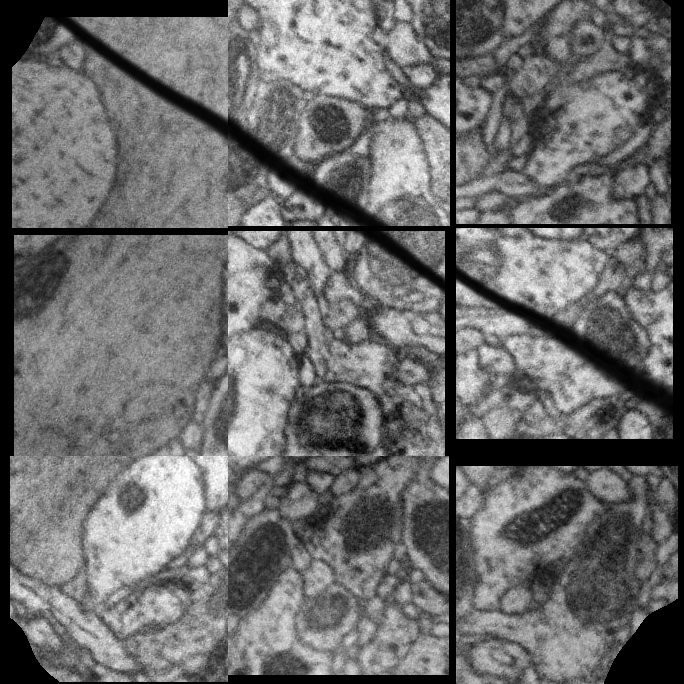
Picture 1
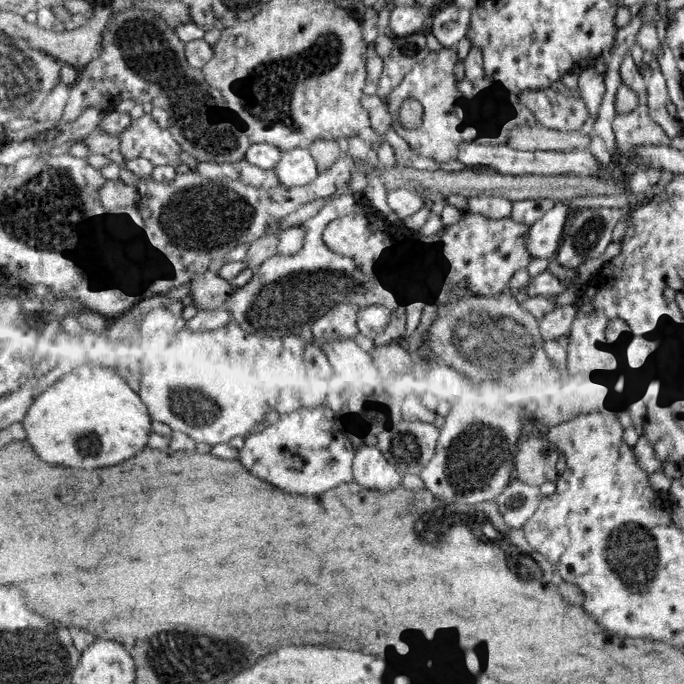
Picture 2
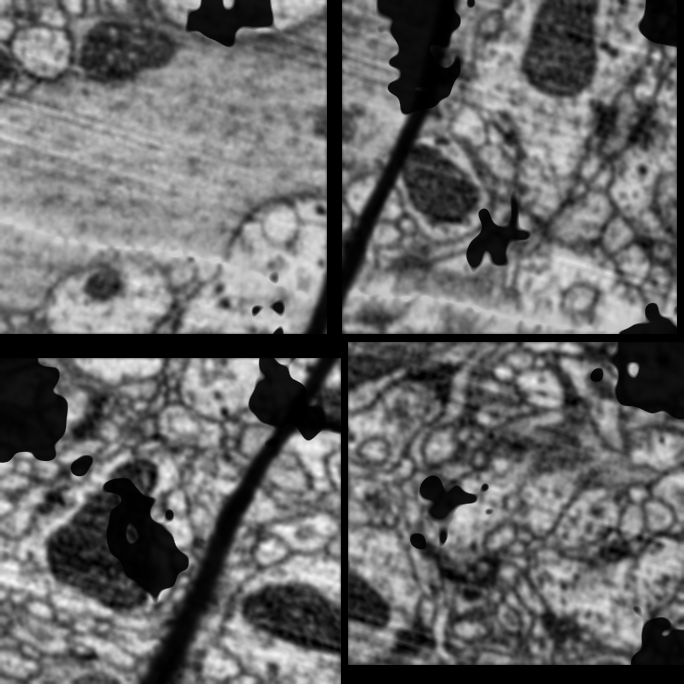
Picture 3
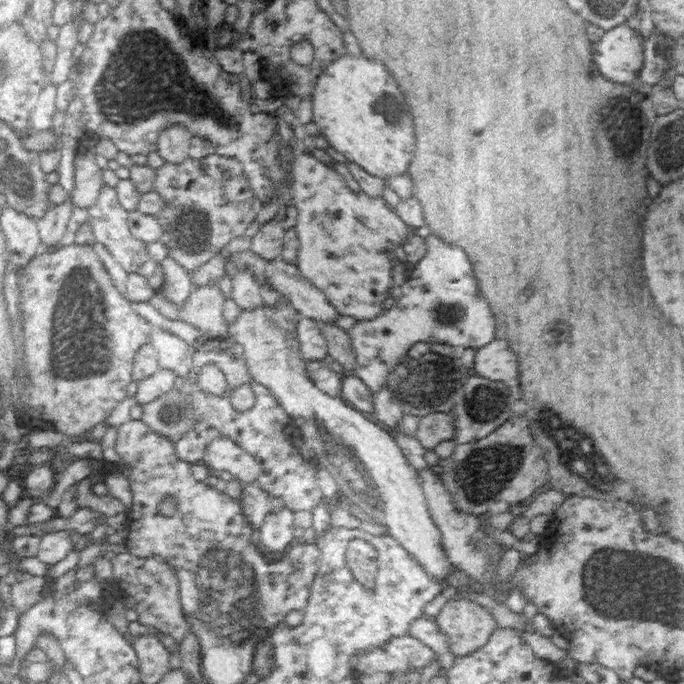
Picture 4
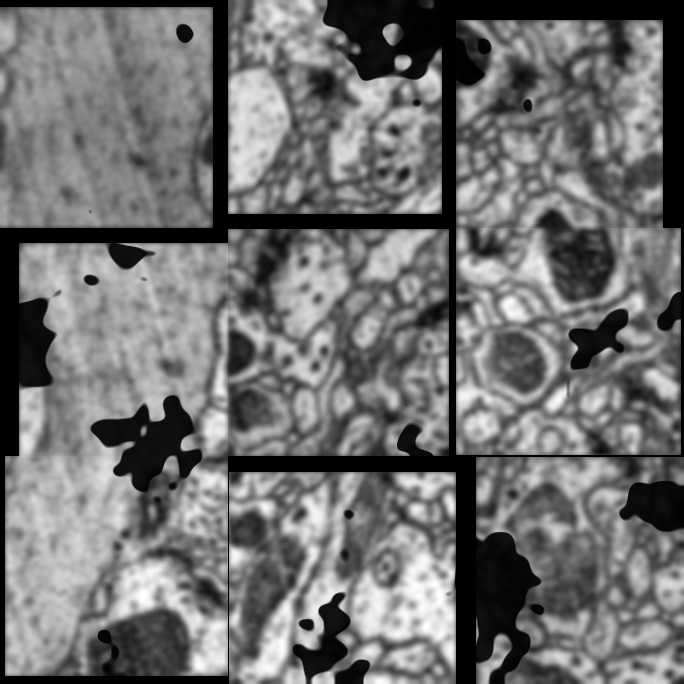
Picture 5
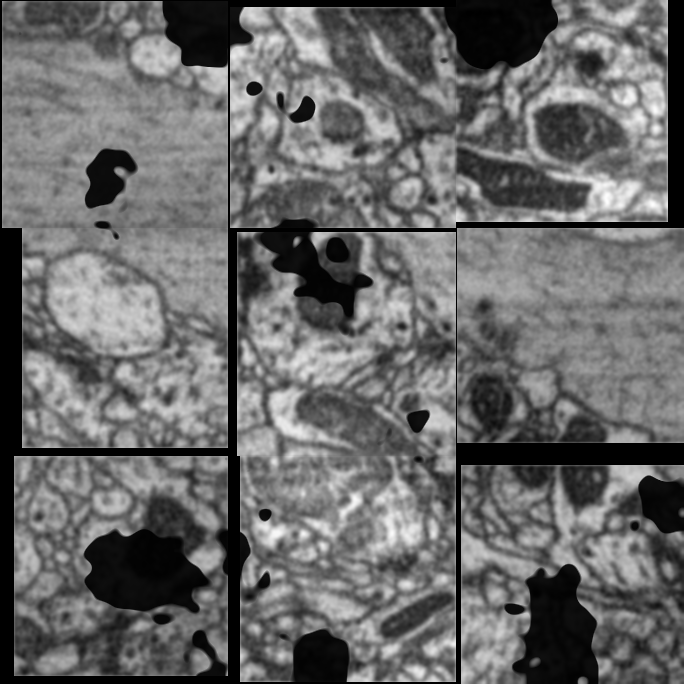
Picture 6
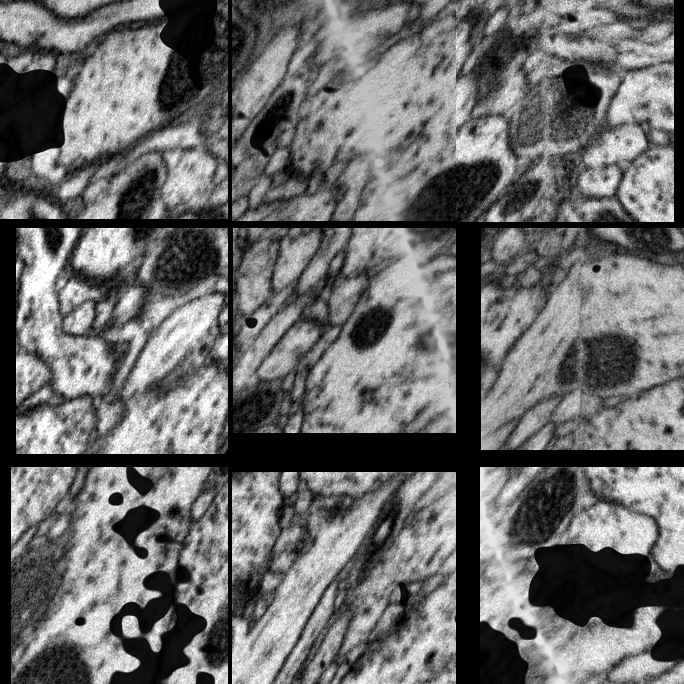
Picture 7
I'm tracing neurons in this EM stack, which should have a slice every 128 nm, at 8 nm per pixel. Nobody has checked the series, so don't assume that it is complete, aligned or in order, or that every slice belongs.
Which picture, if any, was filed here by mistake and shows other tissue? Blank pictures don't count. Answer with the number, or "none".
7

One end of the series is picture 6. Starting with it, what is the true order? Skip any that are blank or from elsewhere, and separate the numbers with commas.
6, 5, 4, 3, 2, 1

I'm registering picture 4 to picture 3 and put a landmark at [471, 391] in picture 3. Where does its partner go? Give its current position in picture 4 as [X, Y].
[273, 470]

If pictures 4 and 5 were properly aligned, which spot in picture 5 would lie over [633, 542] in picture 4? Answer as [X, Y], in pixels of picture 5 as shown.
[128, 612]

